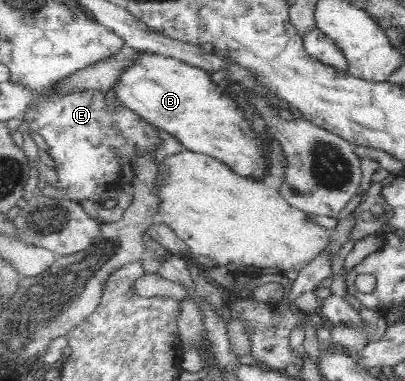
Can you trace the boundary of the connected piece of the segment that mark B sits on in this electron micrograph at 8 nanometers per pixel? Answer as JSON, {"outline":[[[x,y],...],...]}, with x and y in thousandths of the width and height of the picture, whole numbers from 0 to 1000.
{"outline":[[[373,139],[343,147],[323,178],[314,178],[294,215],[284,220],[279,239],[286,255],[319,286],[333,291],[353,312],[363,312],[385,333],[400,336],[442,367],[459,394],[526,412],[556,428],[575,444],[585,459],[649,478],[654,457],[664,446],[664,378],[669,349],[625,346],[620,312],[610,315],[605,283],[590,278],[590,268],[560,247],[556,234],[541,231],[531,215],[521,215],[523,192],[489,173],[472,173],[459,163]]]}

